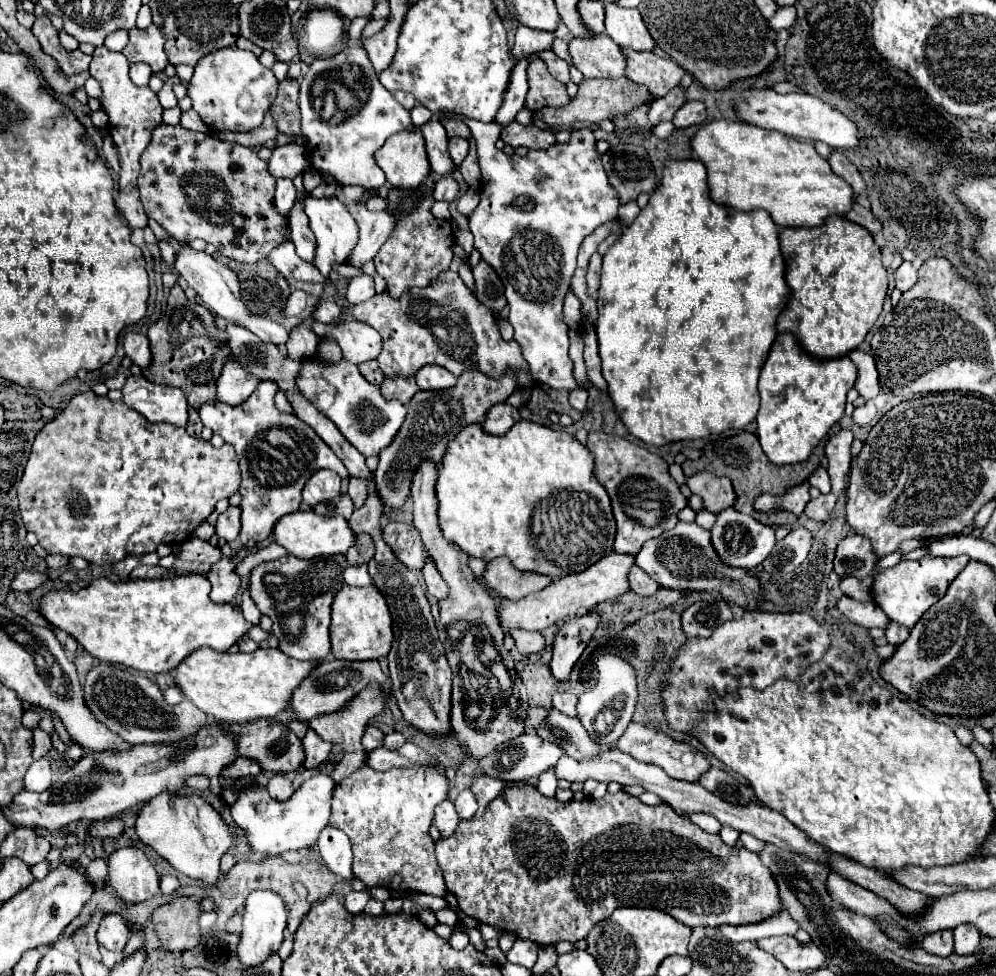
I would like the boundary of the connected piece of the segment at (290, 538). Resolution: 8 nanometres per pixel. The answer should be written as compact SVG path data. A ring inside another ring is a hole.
M312 510L308 512L292 512L276 522L274 538L280 546L284 546L292 556L310 560L316 556L332 556L332 554L346 554L356 544L356 534L352 532L350 524L342 516L318 516Z

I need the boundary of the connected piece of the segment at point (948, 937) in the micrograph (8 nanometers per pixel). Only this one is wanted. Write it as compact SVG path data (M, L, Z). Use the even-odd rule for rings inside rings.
M948 930L948 932L936 932L936 936L924 936L924 940L920 940L920 946L926 952L930 952L930 954L950 956L954 952L952 930Z

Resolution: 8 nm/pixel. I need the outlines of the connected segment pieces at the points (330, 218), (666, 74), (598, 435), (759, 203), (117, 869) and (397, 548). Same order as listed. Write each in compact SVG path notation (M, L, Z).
M308 198L304 212L310 218L310 228L316 237L315 266L328 278L334 262L344 264L358 242L358 226L338 198Z
M628 48L624 52L628 52L626 78L648 86L648 90L656 96L664 96L668 90L678 86L686 74L674 60L658 58L654 52L634 52Z
M590 432L586 446L596 460L594 476L606 488L612 500L612 510L618 526L614 550L620 554L636 556L646 540L656 538L664 530L676 526L676 516L688 504L688 500L680 494L678 484L668 474L668 464L646 448L604 432Z
M714 120L710 124L706 124L704 128L698 130L698 134L692 138L692 148L696 152L696 156L704 162L704 166L708 168L708 186L710 186L710 196L718 202L718 204L724 204L724 206L732 206L736 210L744 210L744 212L750 212L750 210L766 210L770 212L772 220L780 226L780 228L800 228L800 226L820 226L826 222L826 218L830 216L846 216L850 210L852 210L852 204L854 204L854 190L852 186L846 184L844 178L836 176L832 170L830 170L830 164L826 158L822 158L816 150L814 150L814 144L810 142L802 142L802 140L796 140L796 138L790 138L790 136L784 136L780 132L768 132L764 128L758 128L758 126L752 126L752 124L744 124L744 122L728 122L728 120Z
M118 848L108 858L108 884L124 900L138 904L160 892L160 876L140 848Z
M404 522L384 524L384 540L388 540L398 560L402 560L402 564L406 564L410 570L424 568L426 552L424 552L420 534L412 524L404 524Z

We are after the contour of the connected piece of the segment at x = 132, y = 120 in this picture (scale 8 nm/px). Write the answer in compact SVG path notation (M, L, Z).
M106 46L94 48L92 62L90 62L90 76L96 78L102 86L100 104L110 116L108 132L116 144L116 150L118 150L120 196L116 200L116 208L126 216L126 220L132 228L144 228L148 224L148 216L144 214L142 204L140 204L140 192L136 186L136 178L140 172L140 156L152 140L152 130L162 124L164 110L160 108L158 96L148 86L138 88L132 84L132 80L128 76L128 60L122 52L112 52Z

